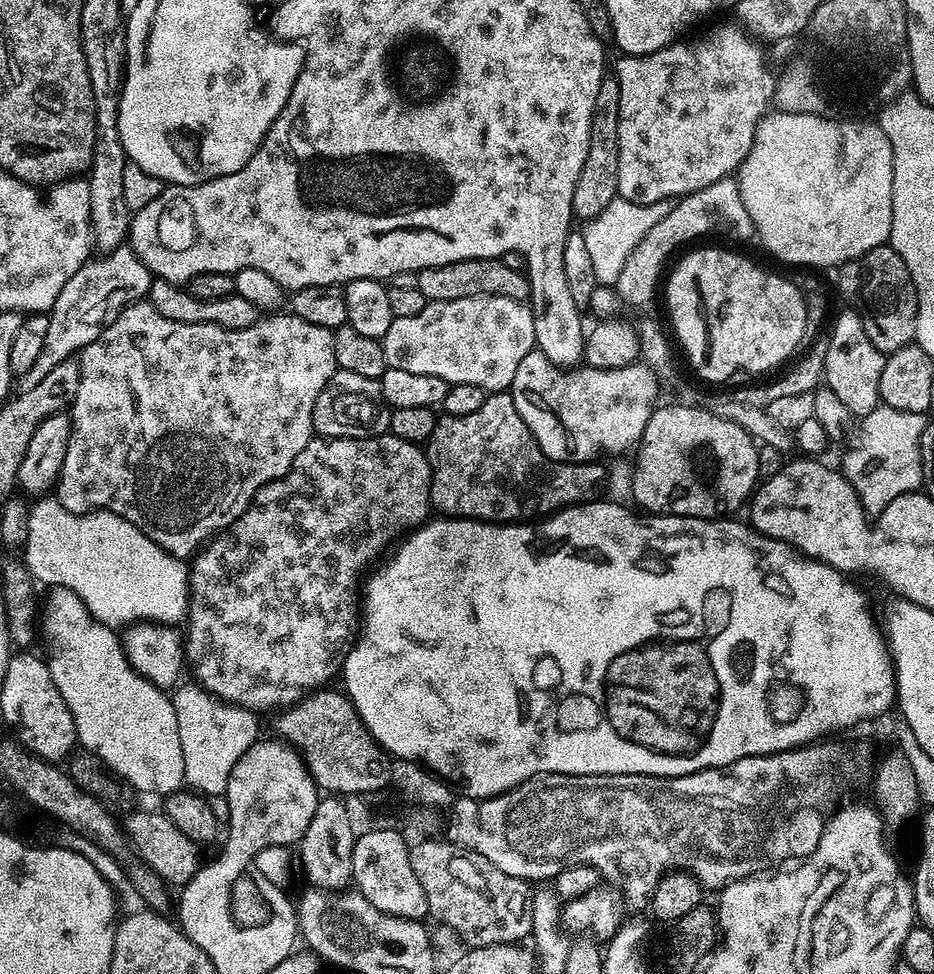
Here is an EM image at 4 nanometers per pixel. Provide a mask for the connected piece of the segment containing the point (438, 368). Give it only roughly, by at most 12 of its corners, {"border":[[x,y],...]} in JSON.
{"border":[[433,300],[392,317],[388,367],[511,389],[536,348],[527,303]]}

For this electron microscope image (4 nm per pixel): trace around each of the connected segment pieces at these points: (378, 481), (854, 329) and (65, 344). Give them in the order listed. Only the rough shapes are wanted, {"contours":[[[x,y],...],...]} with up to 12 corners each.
{"contours":[[[391,434],[312,439],[191,561],[186,664],[257,714],[341,675],[429,519]],[[851,310],[827,333],[823,383],[853,417],[880,404],[886,356]],[[128,246],[89,259],[51,312],[23,387],[97,340],[147,297],[152,272]]]}

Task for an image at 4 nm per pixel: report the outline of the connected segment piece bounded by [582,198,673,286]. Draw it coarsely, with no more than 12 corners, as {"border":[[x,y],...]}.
{"border":[[617,198],[583,225],[597,285],[615,285],[670,200]]}

